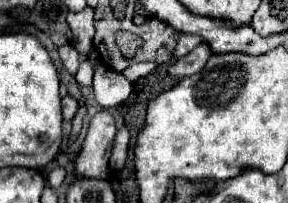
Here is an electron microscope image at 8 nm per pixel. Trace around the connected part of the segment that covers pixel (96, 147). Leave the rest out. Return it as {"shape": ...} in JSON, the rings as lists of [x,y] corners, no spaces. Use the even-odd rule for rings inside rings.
{"shape":[[[100,111],[92,117],[82,149],[74,161],[76,179],[108,179],[108,159],[114,145],[116,121],[108,111]]]}

